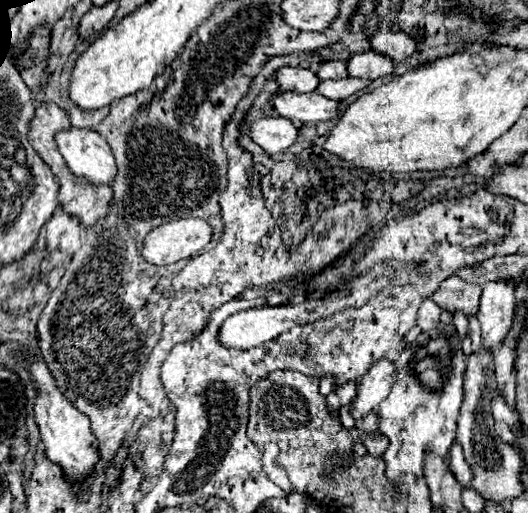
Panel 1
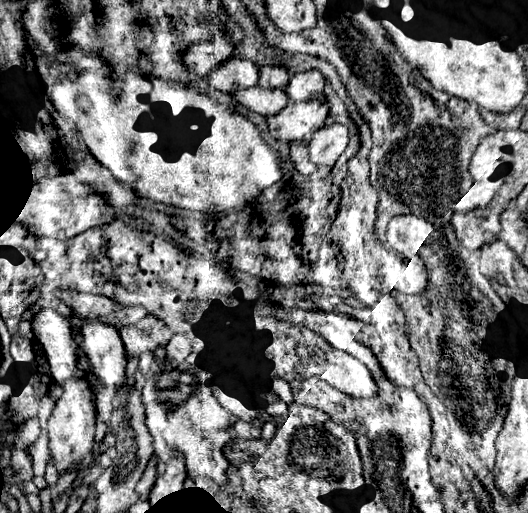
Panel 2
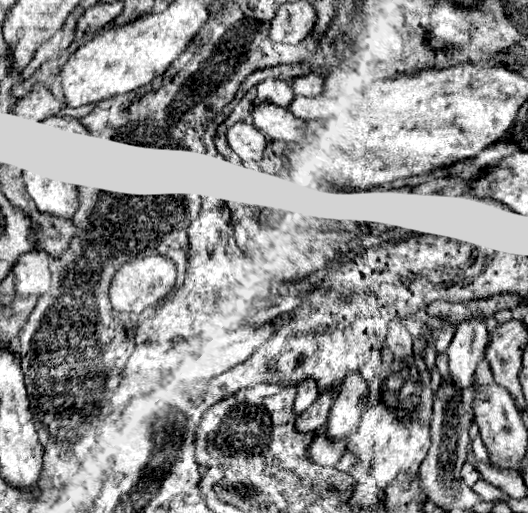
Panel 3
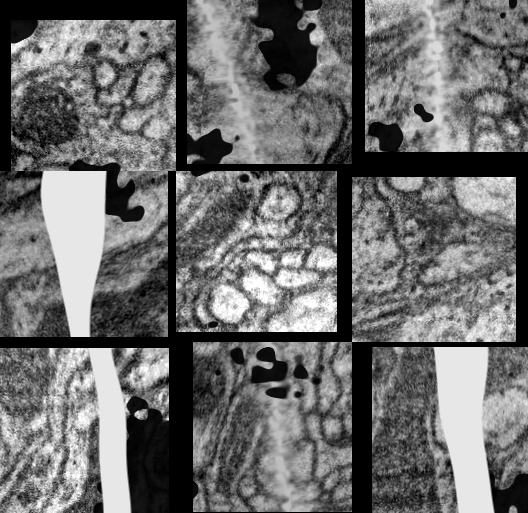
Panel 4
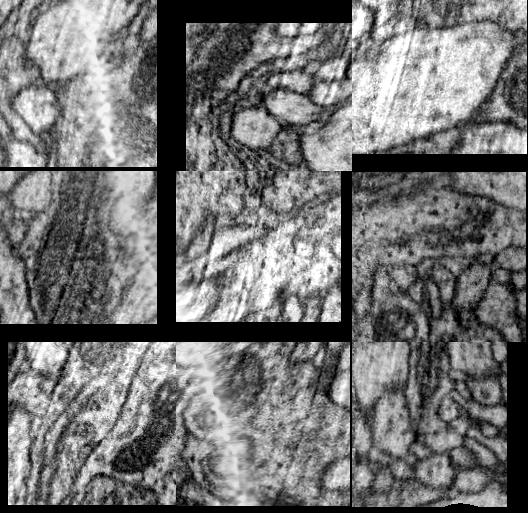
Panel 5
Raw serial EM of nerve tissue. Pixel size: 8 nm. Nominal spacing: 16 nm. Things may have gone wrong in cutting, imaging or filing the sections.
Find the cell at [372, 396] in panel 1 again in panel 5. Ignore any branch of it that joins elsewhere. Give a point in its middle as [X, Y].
[333, 306]

